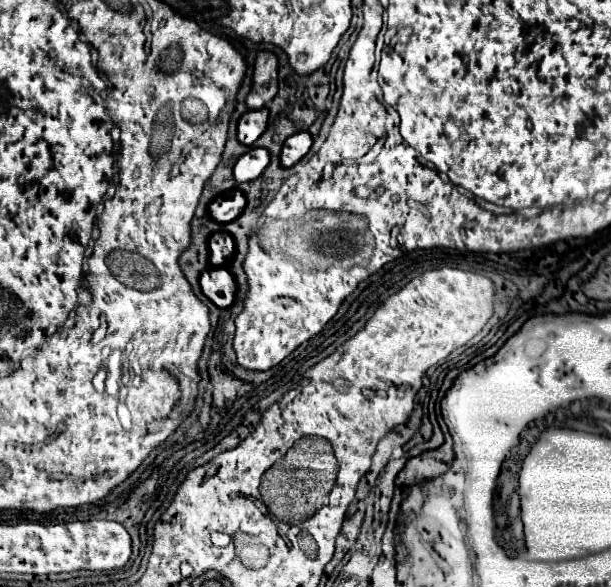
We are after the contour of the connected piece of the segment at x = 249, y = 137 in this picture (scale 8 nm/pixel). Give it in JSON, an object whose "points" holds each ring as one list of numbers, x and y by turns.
{"points":[[259,109,259,111,247,111,241,121,239,121,239,127,237,127,237,139,243,143,243,145,253,145,261,133,265,131,267,127,267,117,269,117,269,111,267,109]]}

